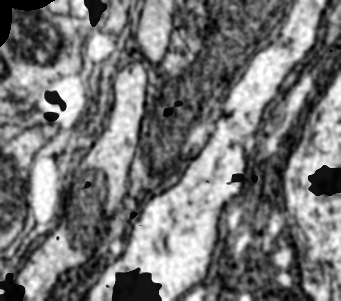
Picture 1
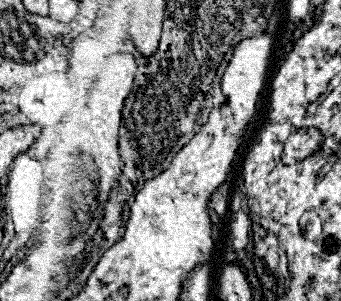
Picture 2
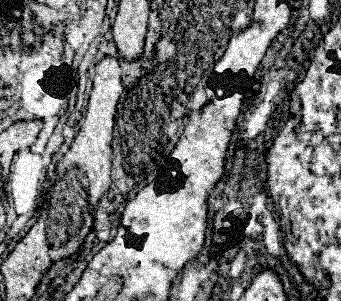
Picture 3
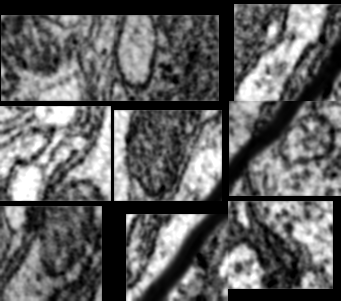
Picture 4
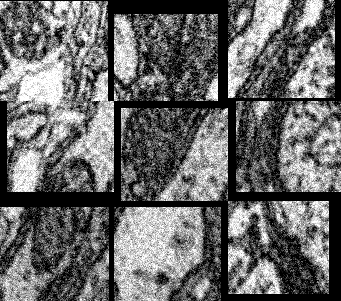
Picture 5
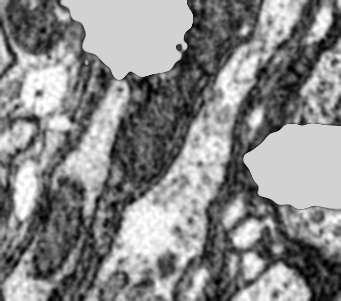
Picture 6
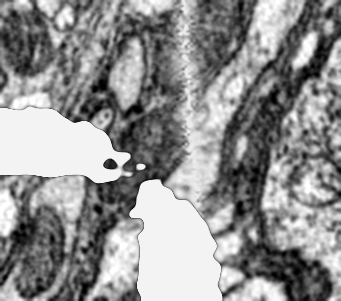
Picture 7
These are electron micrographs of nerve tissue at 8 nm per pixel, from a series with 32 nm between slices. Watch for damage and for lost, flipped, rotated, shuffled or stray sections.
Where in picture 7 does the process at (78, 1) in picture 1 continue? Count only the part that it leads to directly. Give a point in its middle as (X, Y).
(65, 19)

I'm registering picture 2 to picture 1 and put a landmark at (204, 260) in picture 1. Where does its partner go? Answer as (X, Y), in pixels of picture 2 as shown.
(202, 240)

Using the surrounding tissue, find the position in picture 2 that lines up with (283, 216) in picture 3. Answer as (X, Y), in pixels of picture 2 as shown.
(255, 211)

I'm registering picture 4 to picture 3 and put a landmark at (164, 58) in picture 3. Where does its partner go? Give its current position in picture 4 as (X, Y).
(172, 78)

